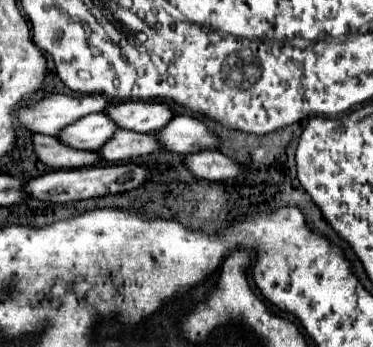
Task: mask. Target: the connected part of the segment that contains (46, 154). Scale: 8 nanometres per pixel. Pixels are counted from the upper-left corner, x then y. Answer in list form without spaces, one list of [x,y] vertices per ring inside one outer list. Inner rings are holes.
[[[32,133],[32,149],[34,155],[52,169],[80,169],[96,165],[100,159],[94,151],[74,151],[62,143],[58,143],[56,137]]]

